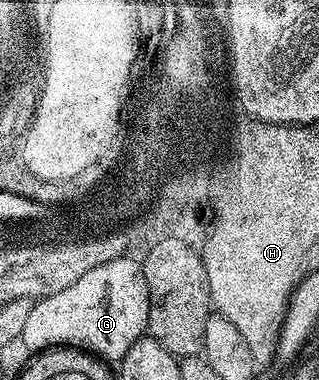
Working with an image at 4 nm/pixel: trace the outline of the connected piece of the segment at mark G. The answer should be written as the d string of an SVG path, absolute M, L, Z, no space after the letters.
M113 261L111 267L89 269L67 289L40 298L25 318L22 339L31 353L46 347L82 347L104 361L118 361L140 338L137 325L144 317L145 288L139 270L126 261Z

